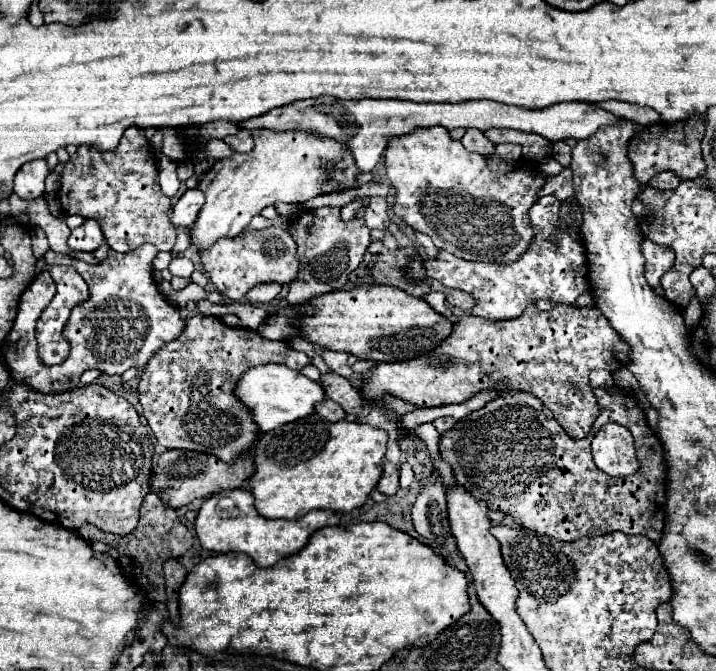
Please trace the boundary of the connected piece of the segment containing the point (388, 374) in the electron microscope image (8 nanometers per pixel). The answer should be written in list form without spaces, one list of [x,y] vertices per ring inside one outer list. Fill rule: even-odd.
[[[534,304],[524,310],[520,318],[504,320],[504,322],[490,322],[478,316],[464,316],[460,318],[452,334],[430,354],[406,360],[406,362],[380,362],[372,368],[372,372],[362,380],[360,394],[364,402],[378,402],[386,394],[396,396],[408,404],[418,408],[430,406],[444,406],[444,404],[460,404],[468,400],[472,394],[484,388],[494,388],[504,384],[508,392],[532,392],[538,396],[560,422],[560,426],[572,438],[586,438],[594,420],[598,418],[598,404],[592,388],[588,388],[588,374],[594,368],[604,370],[620,370],[628,364],[628,344],[614,332],[608,324],[600,308],[574,308],[566,304],[554,306],[550,312],[538,310]]]

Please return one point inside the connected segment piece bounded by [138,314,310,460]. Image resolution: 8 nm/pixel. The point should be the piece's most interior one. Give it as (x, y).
(187, 390)

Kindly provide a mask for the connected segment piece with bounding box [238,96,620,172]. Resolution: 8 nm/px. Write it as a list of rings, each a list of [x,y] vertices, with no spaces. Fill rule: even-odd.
[[[320,96],[310,100],[300,100],[290,106],[276,108],[264,116],[256,116],[244,122],[238,122],[238,128],[268,128],[268,130],[306,130],[306,132],[318,132],[322,136],[334,138],[342,144],[346,144],[358,168],[362,172],[372,172],[378,164],[382,152],[386,150],[388,142],[396,136],[410,134],[416,128],[432,128],[442,126],[448,130],[454,128],[514,128],[522,132],[534,132],[544,136],[550,142],[560,140],[582,140],[592,136],[600,126],[616,124],[620,118],[614,114],[596,108],[588,102],[564,102],[556,104],[552,108],[516,108],[510,104],[500,104],[492,100],[476,100],[476,102],[458,102],[458,104],[434,104],[434,102],[404,102],[404,100],[340,100],[334,96]]]

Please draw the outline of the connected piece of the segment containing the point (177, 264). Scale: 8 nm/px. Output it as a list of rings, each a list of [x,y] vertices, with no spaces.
[[[178,256],[178,258],[174,258],[174,260],[170,262],[170,272],[172,272],[174,276],[190,278],[190,274],[194,272],[194,266],[192,266],[192,262],[190,262],[188,258],[184,258],[184,256]]]

